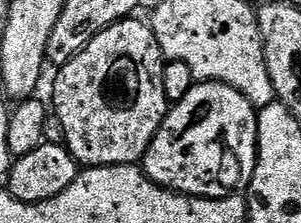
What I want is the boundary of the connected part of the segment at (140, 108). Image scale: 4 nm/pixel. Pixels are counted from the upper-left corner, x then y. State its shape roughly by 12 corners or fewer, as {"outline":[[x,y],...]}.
{"outline":[[149,22],[57,68],[52,113],[83,168],[146,155],[168,110]]}

